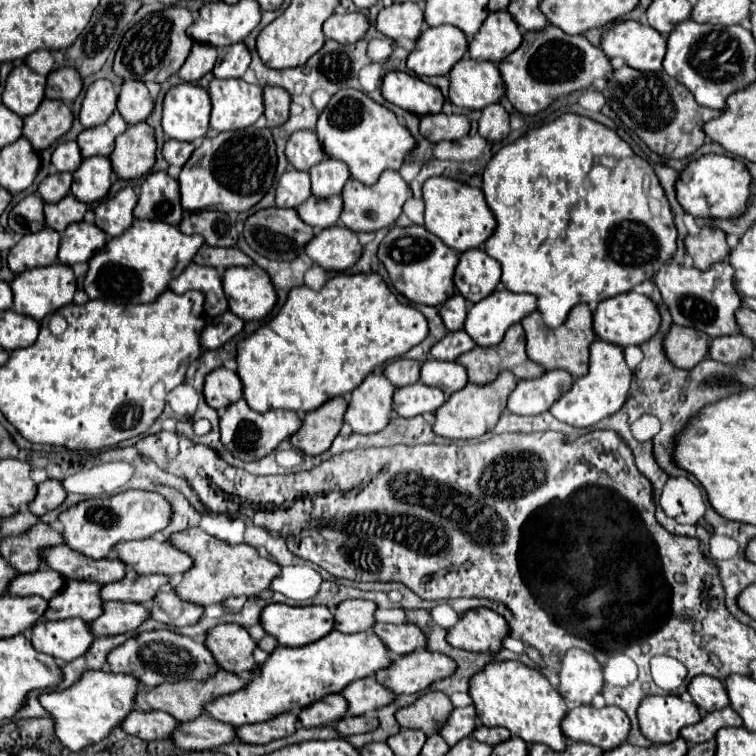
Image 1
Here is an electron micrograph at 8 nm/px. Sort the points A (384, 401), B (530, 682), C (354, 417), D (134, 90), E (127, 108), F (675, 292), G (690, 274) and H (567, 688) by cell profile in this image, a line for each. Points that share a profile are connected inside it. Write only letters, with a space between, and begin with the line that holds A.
A C
B
D E
F G
H

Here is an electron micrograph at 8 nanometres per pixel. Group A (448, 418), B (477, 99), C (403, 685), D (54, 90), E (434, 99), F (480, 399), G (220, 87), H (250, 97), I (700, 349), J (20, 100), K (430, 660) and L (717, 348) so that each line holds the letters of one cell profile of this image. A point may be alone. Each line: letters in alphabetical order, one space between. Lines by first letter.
A F
B
C K
D
E
G H
I
J
L

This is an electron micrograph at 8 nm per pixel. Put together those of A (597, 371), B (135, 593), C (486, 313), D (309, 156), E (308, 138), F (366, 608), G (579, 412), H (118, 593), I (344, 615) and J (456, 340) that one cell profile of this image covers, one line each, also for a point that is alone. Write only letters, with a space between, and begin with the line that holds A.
A G
B H
C
D E
F I
J

